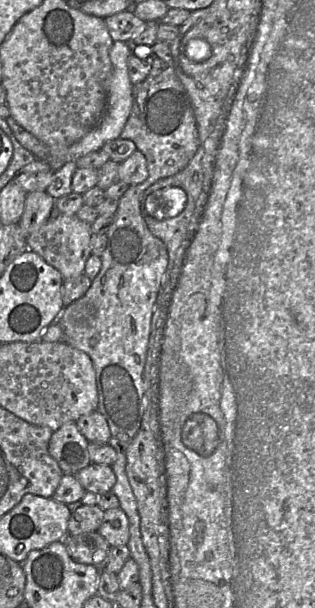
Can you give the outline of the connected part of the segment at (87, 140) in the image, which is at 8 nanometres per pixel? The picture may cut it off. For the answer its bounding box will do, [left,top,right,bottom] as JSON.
[68,41,133,161]

